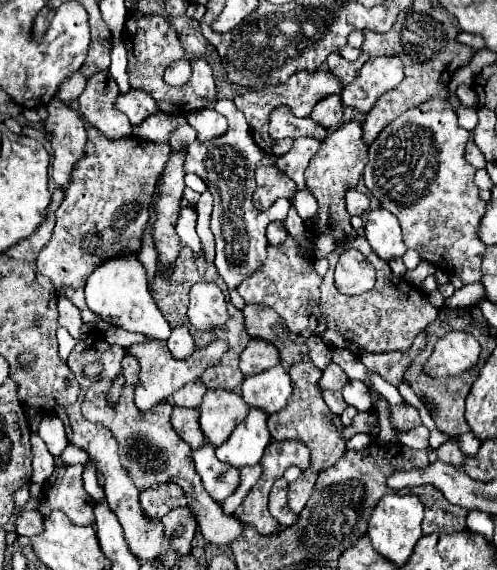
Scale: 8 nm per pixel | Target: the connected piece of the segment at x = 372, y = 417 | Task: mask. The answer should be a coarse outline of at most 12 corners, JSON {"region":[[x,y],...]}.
{"region":[[376,411],[358,413],[352,425],[342,429],[348,441],[356,433],[368,433],[376,421]]}

